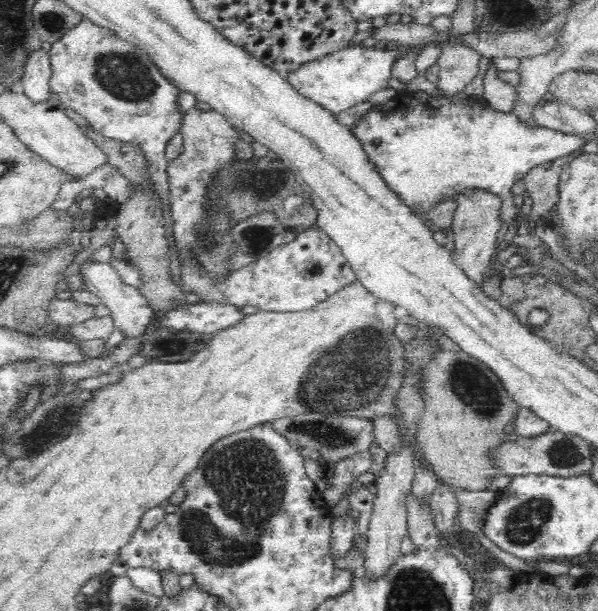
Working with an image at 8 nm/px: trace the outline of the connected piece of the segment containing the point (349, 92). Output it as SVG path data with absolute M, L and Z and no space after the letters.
M359 43L324 56L321 60L304 64L302 68L288 73L286 79L300 94L336 116L342 110L348 110L353 104L366 101L375 92L383 89L388 91L392 68L408 54L410 54L408 45L397 45L394 50L386 50L368 48Z

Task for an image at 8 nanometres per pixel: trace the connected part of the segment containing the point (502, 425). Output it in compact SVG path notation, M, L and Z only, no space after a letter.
M464 351L436 352L434 360L424 370L422 386L426 410L422 414L422 424L418 426L416 445L423 451L424 459L437 476L453 488L468 492L487 491L496 476L503 473L495 462L495 455L508 440L506 426L518 416L520 403L508 393L502 379L488 365Z

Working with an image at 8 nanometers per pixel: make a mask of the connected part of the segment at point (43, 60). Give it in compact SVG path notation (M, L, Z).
M36 50L26 66L24 66L23 80L20 82L21 90L32 102L43 103L50 100L49 82L52 76L52 63L50 53Z

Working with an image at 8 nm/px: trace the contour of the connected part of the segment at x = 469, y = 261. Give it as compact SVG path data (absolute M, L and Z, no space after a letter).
M464 188L452 199L456 203L456 210L452 215L449 233L454 264L459 266L462 272L477 286L482 287L486 280L486 272L489 272L489 267L494 261L496 239L502 225L502 199L498 195L476 188Z

